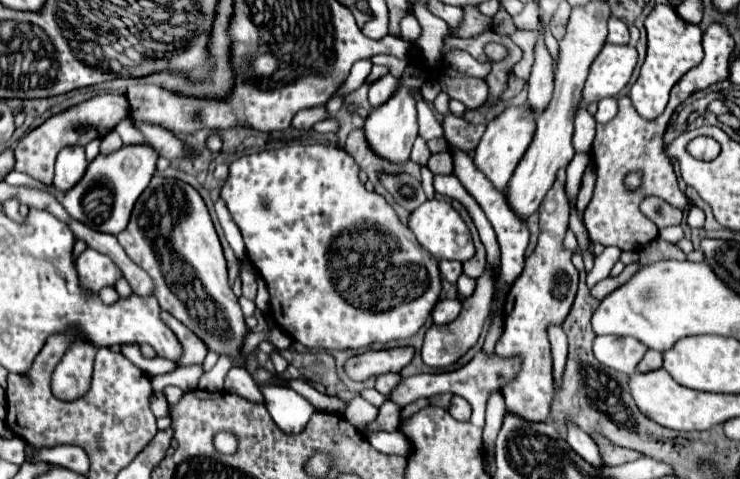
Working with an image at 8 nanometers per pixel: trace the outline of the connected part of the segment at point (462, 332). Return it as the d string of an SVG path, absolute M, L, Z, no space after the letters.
M487 265L485 275L477 281L475 295L463 301L463 311L459 313L459 317L449 325L435 325L433 329L429 327L429 331L425 333L425 341L423 341L423 347L421 347L423 363L429 365L429 367L447 367L447 365L453 365L457 359L461 359L477 343L477 339L481 335L481 329L483 329L483 323L491 313L493 295L495 295L495 279L493 279L491 267Z

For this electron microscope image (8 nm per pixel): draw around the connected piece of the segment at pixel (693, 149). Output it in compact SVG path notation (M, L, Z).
M697 137L697 139L691 139L687 143L687 151L695 157L695 159L701 159L701 161L711 161L719 155L721 147L715 139L711 137Z

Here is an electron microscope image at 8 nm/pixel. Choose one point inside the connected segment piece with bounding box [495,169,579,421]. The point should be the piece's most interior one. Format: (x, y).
(542, 296)

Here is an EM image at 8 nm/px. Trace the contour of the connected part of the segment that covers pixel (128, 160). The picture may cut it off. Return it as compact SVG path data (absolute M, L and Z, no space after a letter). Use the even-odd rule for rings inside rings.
M121 147L117 153L113 155L107 155L107 157L95 157L89 167L87 167L87 173L85 173L85 179L81 179L81 183L77 183L77 187L73 187L73 191L69 191L69 195L57 195L59 203L67 209L67 213L71 217L75 217L77 221L85 223L87 227L95 229L95 231L101 231L101 233L111 233L111 235L119 235L127 223L129 223L129 215L131 215L131 209L135 205L135 201L139 199L139 195L145 191L147 183L151 181L153 173L155 173L155 161L157 161L159 153L153 149L153 147ZM95 187L107 187L113 195L113 205L111 205L111 211L109 211L109 219L105 219L103 223L93 223L85 211L83 211L83 197L95 189Z

